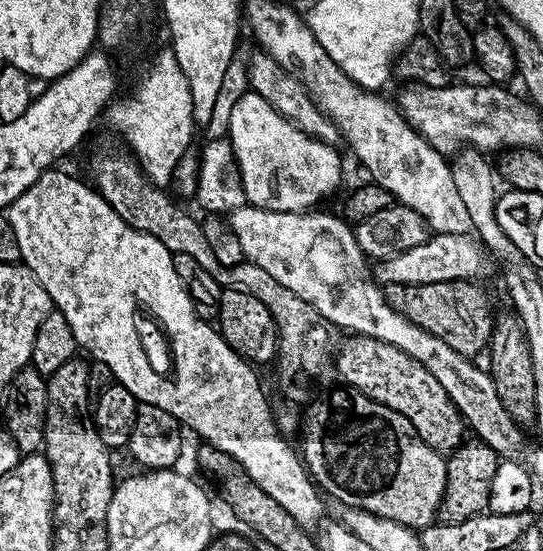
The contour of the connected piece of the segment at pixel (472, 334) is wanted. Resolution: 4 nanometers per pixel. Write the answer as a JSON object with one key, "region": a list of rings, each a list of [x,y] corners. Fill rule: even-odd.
{"region":[[[473,280],[464,282],[444,282],[443,284],[390,284],[387,287],[387,297],[395,312],[402,314],[407,321],[411,321],[419,328],[439,336],[443,344],[451,344],[455,352],[459,352],[465,358],[476,359],[477,353],[484,351],[490,343],[493,332],[495,314],[489,311],[489,300],[484,292],[477,287]]]}

